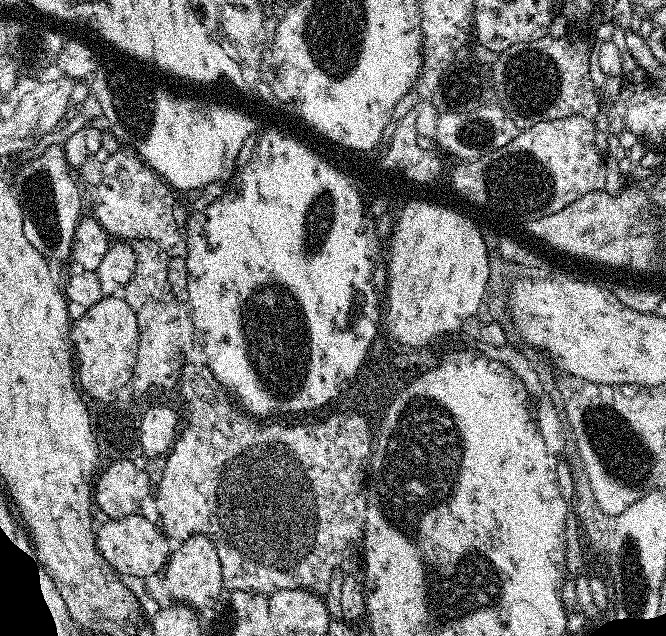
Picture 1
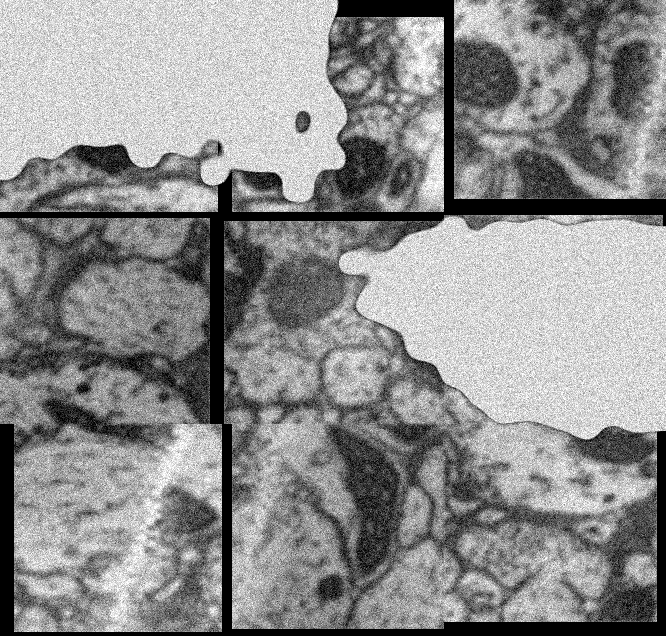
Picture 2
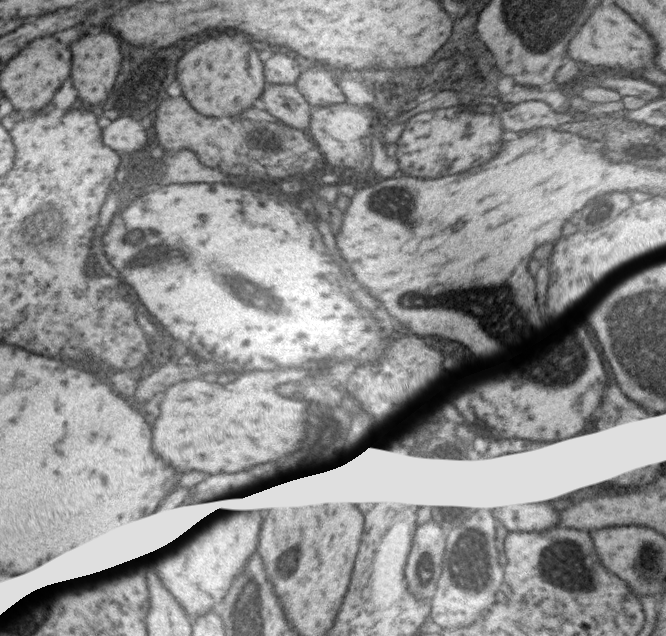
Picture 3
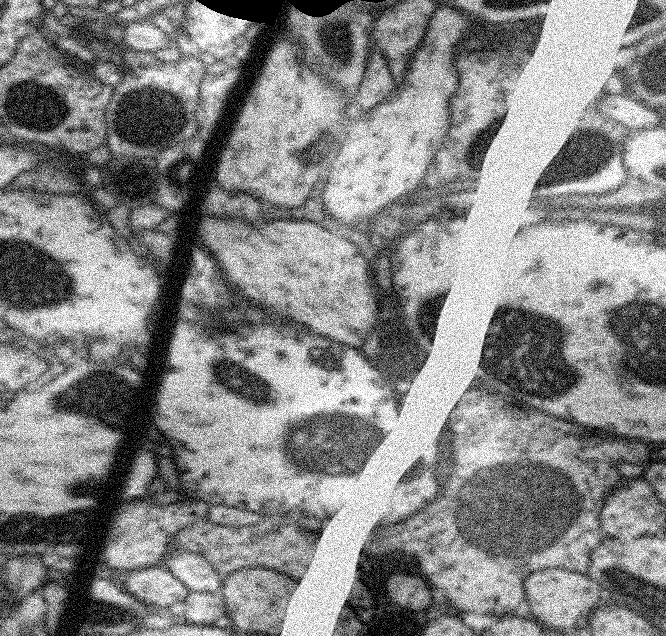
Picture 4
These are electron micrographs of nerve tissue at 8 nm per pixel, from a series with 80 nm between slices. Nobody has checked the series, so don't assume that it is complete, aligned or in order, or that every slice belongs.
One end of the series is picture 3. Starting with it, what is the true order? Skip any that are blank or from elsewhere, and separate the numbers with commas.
3, 2, 4, 1

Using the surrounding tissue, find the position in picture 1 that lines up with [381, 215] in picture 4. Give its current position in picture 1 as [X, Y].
[509, 337]

